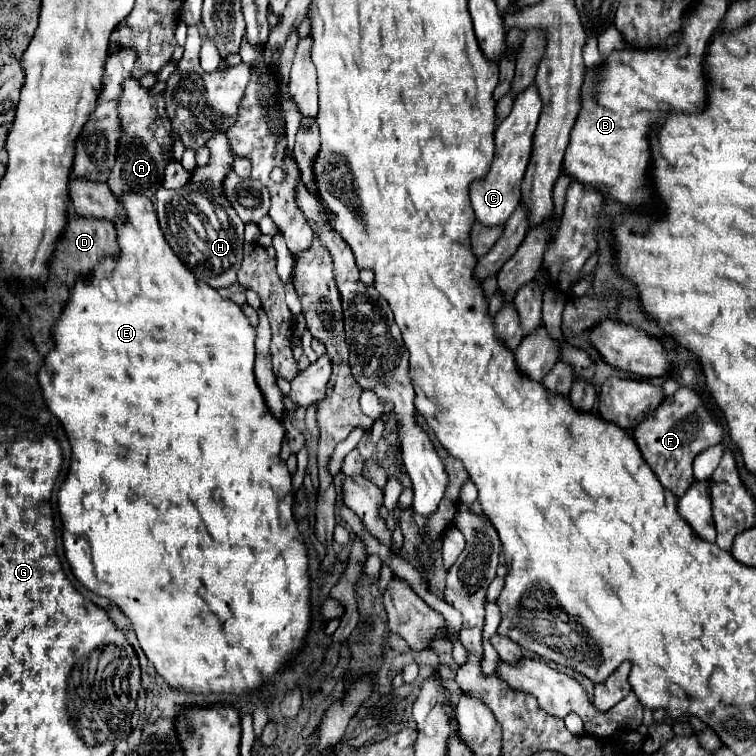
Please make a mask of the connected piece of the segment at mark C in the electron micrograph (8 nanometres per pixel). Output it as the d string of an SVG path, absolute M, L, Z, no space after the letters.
M535 85L523 91L517 99L515 105L505 121L501 121L493 133L495 139L495 157L491 163L491 169L487 177L473 181L469 187L471 195L471 207L475 211L477 223L485 227L495 227L495 225L505 225L515 207L521 201L521 177L525 175L529 157L531 157L531 143L533 143L533 133L537 125L537 117L541 113L541 97L537 97Z

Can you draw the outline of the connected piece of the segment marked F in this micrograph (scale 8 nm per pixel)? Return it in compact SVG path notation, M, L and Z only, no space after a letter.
M679 387L671 397L661 401L657 411L649 413L649 417L645 417L645 421L637 425L637 429L633 429L633 439L647 465L653 469L655 475L659 475L661 485L669 489L675 497L683 497L695 481L693 459L707 447L721 443L723 429L721 425L717 425L713 415L709 415L707 407L695 391Z

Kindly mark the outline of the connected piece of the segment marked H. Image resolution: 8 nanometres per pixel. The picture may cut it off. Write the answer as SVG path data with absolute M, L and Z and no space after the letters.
M215 133L205 147L211 153L209 163L193 169L189 185L183 185L181 189L173 191L167 191L163 187L157 189L155 209L165 239L177 253L177 257L199 281L207 283L213 289L221 289L237 281L237 269L241 267L243 257L243 221L239 219L237 211L229 205L221 189L225 173L233 169L233 153L229 149L227 133Z

